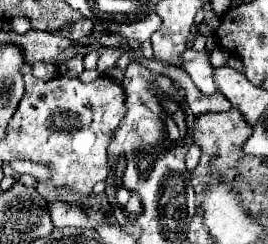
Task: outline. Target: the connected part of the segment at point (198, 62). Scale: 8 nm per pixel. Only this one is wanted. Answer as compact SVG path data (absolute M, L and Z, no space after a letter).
M187 48L181 54L181 68L191 76L193 84L203 94L217 92L217 86L213 82L213 66L209 62L209 54L207 52L195 52L193 48Z

